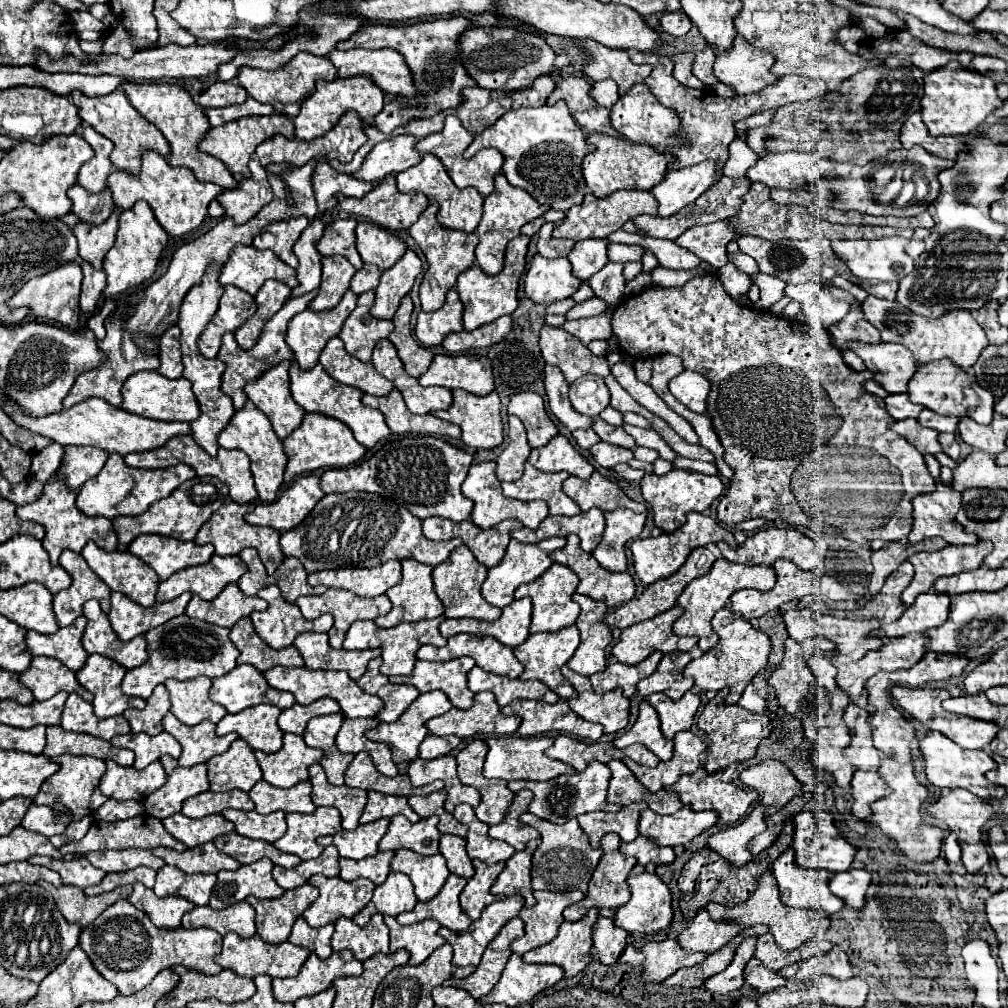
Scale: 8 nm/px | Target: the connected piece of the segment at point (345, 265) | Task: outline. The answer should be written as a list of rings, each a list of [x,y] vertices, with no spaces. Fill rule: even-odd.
[[[343,256],[323,258],[323,278],[319,294],[309,304],[313,312],[325,312],[339,304],[341,296],[349,290],[349,282],[357,270]]]

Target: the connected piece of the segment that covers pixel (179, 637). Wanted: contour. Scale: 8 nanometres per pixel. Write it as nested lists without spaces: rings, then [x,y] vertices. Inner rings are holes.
[[[185,614],[161,624],[159,628],[149,630],[145,638],[147,638],[149,660],[135,670],[127,670],[121,684],[127,696],[139,696],[147,700],[153,688],[157,684],[163,684],[169,678],[175,678],[175,680],[191,680],[197,676],[219,678],[229,670],[233,670],[239,658],[239,650],[235,650],[233,642],[229,642],[229,628],[195,620]]]

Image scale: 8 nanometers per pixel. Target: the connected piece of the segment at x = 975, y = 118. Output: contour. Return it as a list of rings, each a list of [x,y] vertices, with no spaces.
[[[955,64],[927,72],[923,82],[925,94],[921,98],[921,116],[931,136],[971,134],[995,108],[1003,104],[995,92],[995,82],[991,82],[991,78]]]

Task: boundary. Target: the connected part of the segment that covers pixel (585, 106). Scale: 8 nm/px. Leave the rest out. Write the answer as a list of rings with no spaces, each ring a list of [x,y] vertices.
[[[567,76],[561,78],[555,86],[555,90],[551,92],[551,96],[547,98],[547,104],[555,104],[557,100],[565,100],[569,110],[591,110],[595,106],[595,100],[589,94],[591,84],[581,78],[581,76]]]

